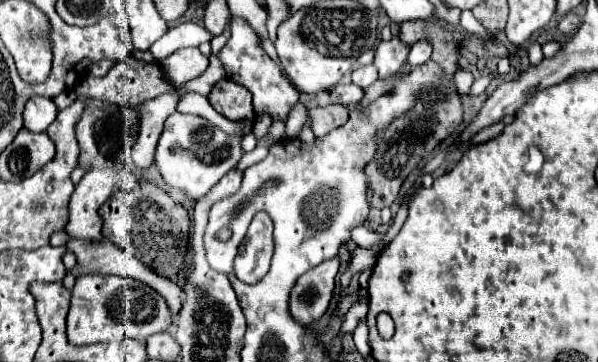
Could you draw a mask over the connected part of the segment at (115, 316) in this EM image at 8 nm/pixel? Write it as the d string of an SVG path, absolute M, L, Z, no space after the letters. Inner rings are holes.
M83 275L77 279L71 309L67 315L67 339L71 345L121 343L131 337L145 341L153 333L163 333L173 325L165 299L149 285L137 279L123 279L117 275Z

